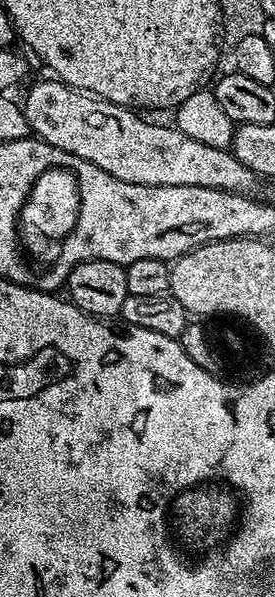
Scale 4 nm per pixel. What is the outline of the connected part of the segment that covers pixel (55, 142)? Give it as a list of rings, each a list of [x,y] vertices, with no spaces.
[[[59,79],[51,80],[38,82],[25,95],[24,101],[22,100],[22,108],[31,132],[39,140],[50,143],[50,147],[58,147],[70,155],[78,155],[78,159],[86,159],[86,163],[94,163],[94,167],[102,167],[102,171],[106,171],[110,175],[114,175],[114,179],[122,179],[126,183],[197,185],[245,195],[251,194],[252,188],[258,184],[256,173],[250,171],[250,167],[238,163],[231,148],[219,149],[210,147],[210,143],[198,143],[198,139],[190,139],[190,135],[186,135],[171,124],[168,124],[169,126],[155,125],[154,122],[144,118],[147,116],[126,109],[123,105],[115,105],[100,97],[94,97],[91,93],[73,89],[72,86],[65,85]]]

